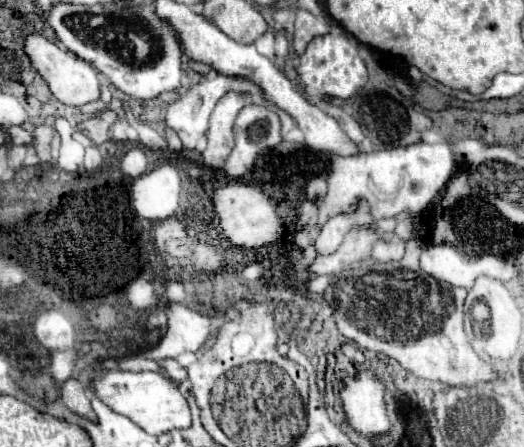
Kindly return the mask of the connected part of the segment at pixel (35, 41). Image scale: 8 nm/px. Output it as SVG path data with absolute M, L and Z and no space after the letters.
M29 34L29 38L25 40L25 52L29 54L31 62L33 62L33 68L41 74L41 78L49 84L53 96L57 100L61 100L63 104L67 106L85 106L93 100L99 100L99 72L85 60L77 58L71 50L65 50L65 48L59 48L57 44L49 42L45 36L41 34Z

